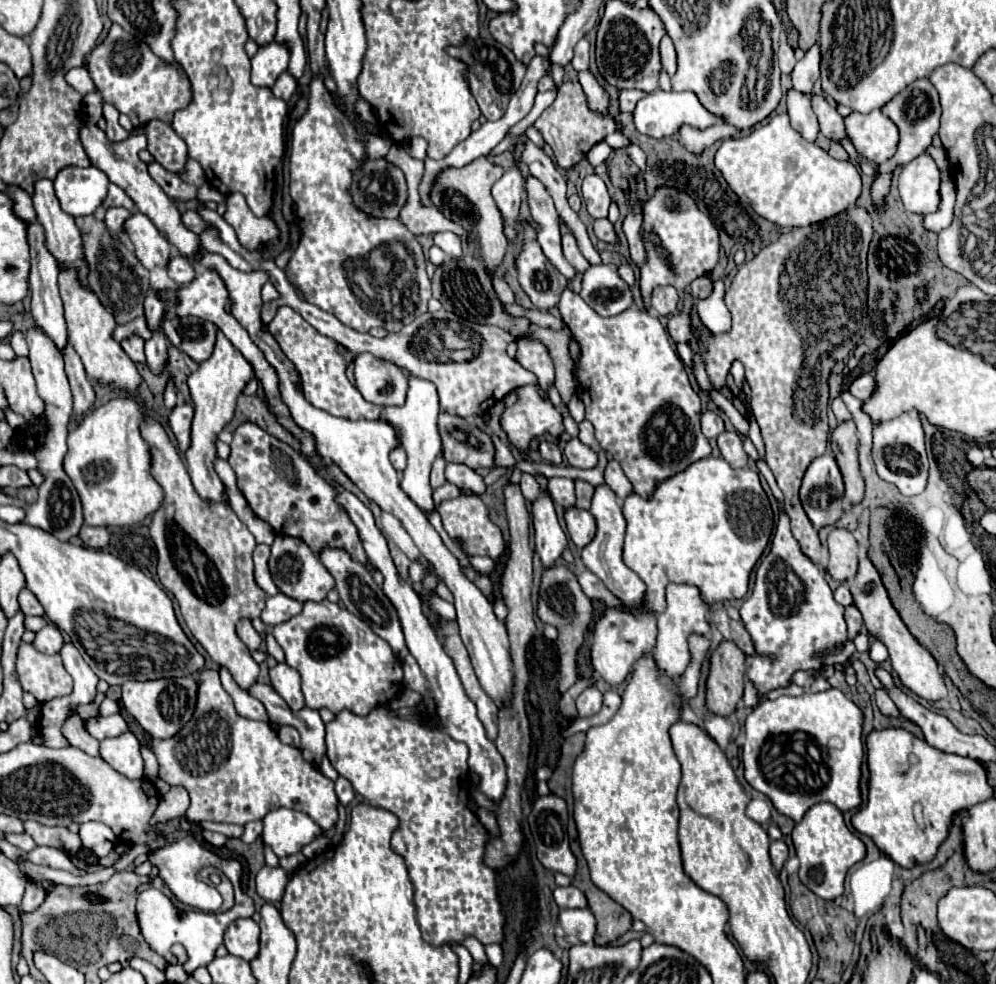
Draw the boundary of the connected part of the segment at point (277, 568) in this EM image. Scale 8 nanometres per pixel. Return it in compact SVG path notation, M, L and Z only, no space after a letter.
M275 536L275 542L271 544L269 570L271 570L275 586L283 594L299 602L321 602L327 598L329 590L335 586L333 576L327 572L321 560L313 556L313 552L309 552L309 546L303 540L297 540L293 536Z

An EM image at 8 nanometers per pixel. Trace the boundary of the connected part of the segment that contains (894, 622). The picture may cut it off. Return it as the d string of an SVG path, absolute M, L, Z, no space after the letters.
M867 556L859 558L859 572L851 582L851 594L853 594L853 604L863 614L863 622L865 622L865 628L869 630L869 634L875 636L877 640L881 640L887 646L889 660L893 664L895 674L901 680L901 684L905 688L909 688L915 696L919 696L923 700L929 700L929 702L937 702L937 700L945 698L947 688L945 688L943 676L939 674L939 666L937 666L935 658L915 640L915 636L903 624L901 616L897 614L897 610L893 608L893 604L887 596L887 590L881 582L881 576L879 576L877 568L873 566L873 562Z

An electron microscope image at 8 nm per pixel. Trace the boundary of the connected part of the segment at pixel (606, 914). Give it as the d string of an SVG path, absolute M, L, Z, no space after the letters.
M575 848L573 854L577 856L577 876L575 876L575 886L581 888L589 900L589 908L597 918L597 936L595 936L595 944L605 946L615 942L617 938L621 938L633 924L633 916L615 900L611 900L603 890L599 890L591 878L589 878L589 870L587 870L587 862L583 858L583 854Z

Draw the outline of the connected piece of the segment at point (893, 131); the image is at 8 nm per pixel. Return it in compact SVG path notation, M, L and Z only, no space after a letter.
M873 110L871 114L853 112L845 118L845 128L857 152L877 164L887 162L897 152L899 130L881 110Z

